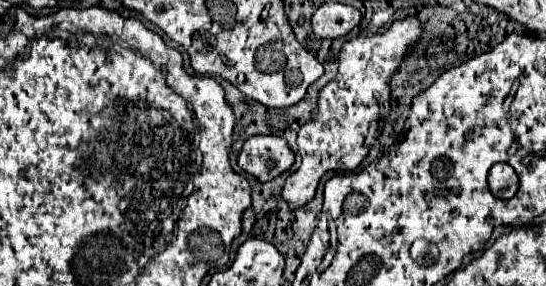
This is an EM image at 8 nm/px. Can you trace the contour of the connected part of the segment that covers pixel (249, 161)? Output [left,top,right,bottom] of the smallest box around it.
[238,136,294,182]

